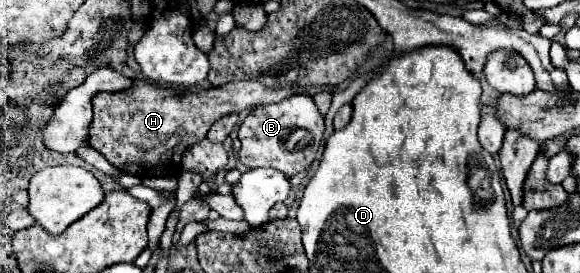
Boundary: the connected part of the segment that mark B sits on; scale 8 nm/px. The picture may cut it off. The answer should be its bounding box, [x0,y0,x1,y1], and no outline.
[239,94,323,176]

